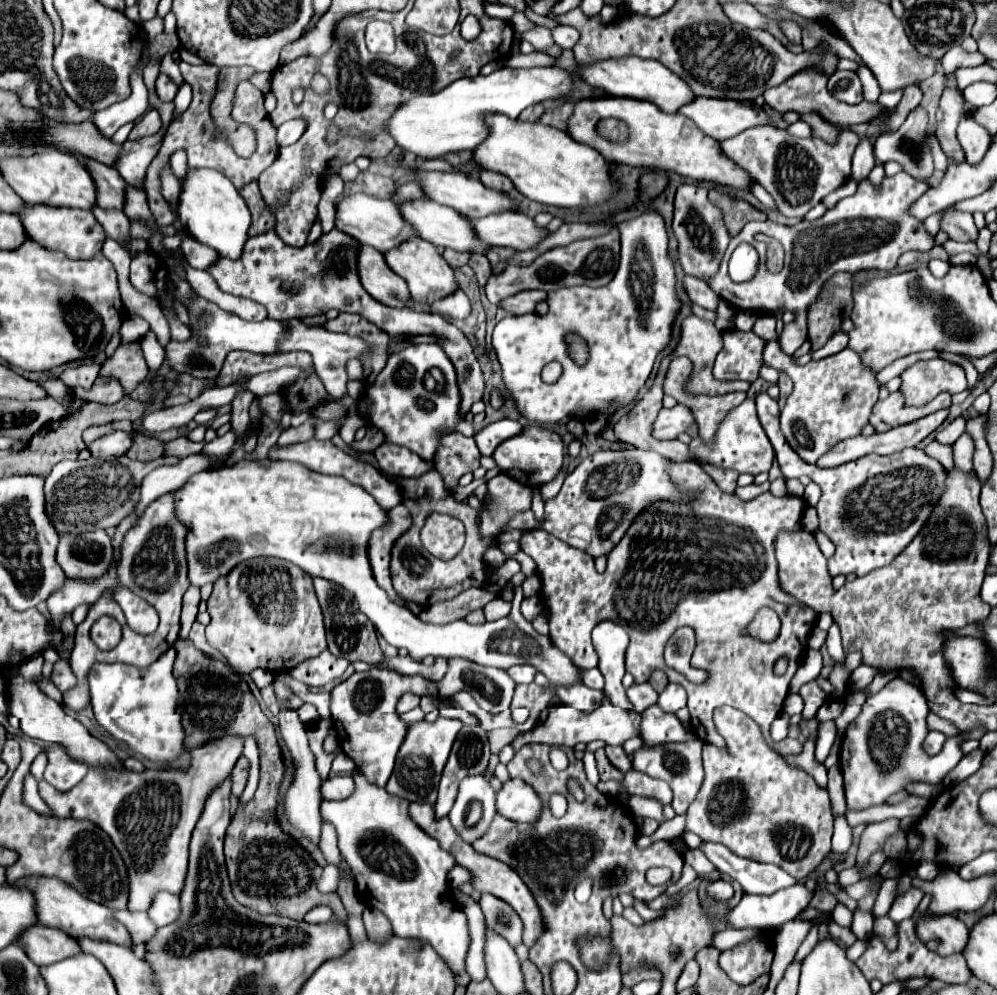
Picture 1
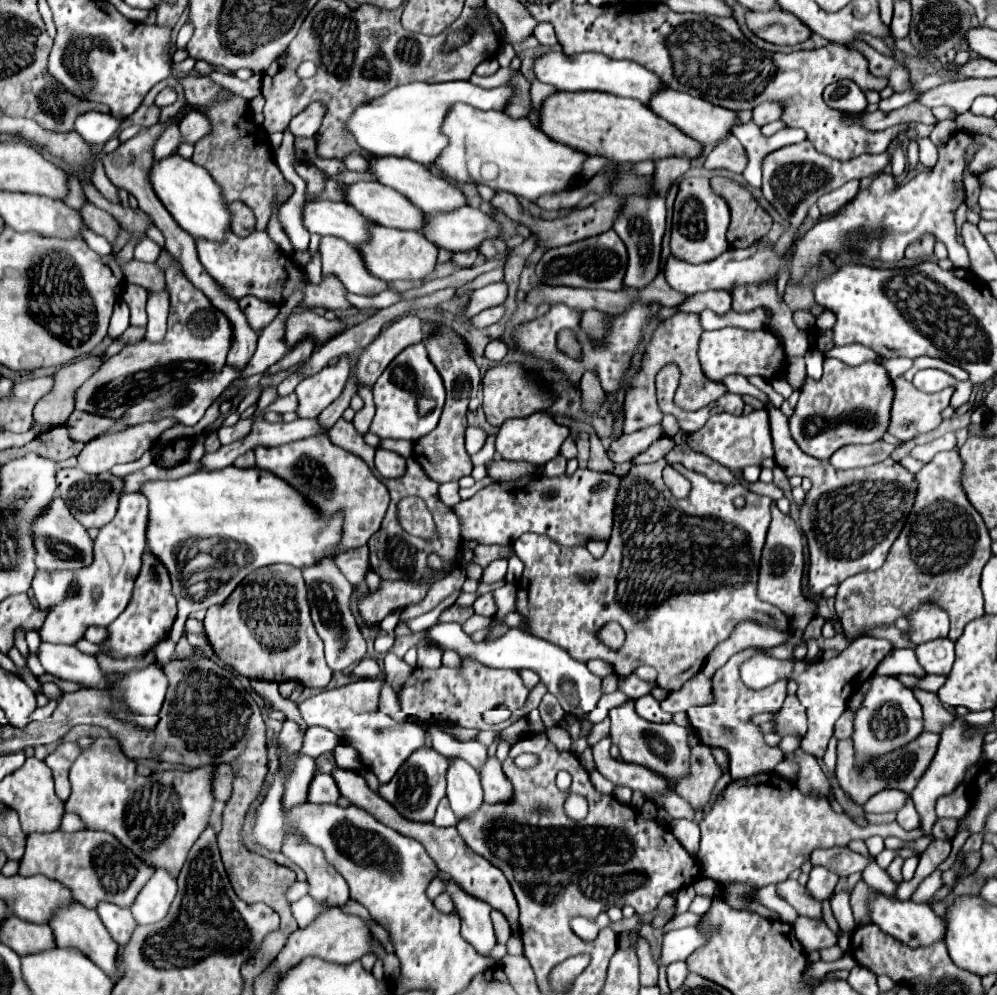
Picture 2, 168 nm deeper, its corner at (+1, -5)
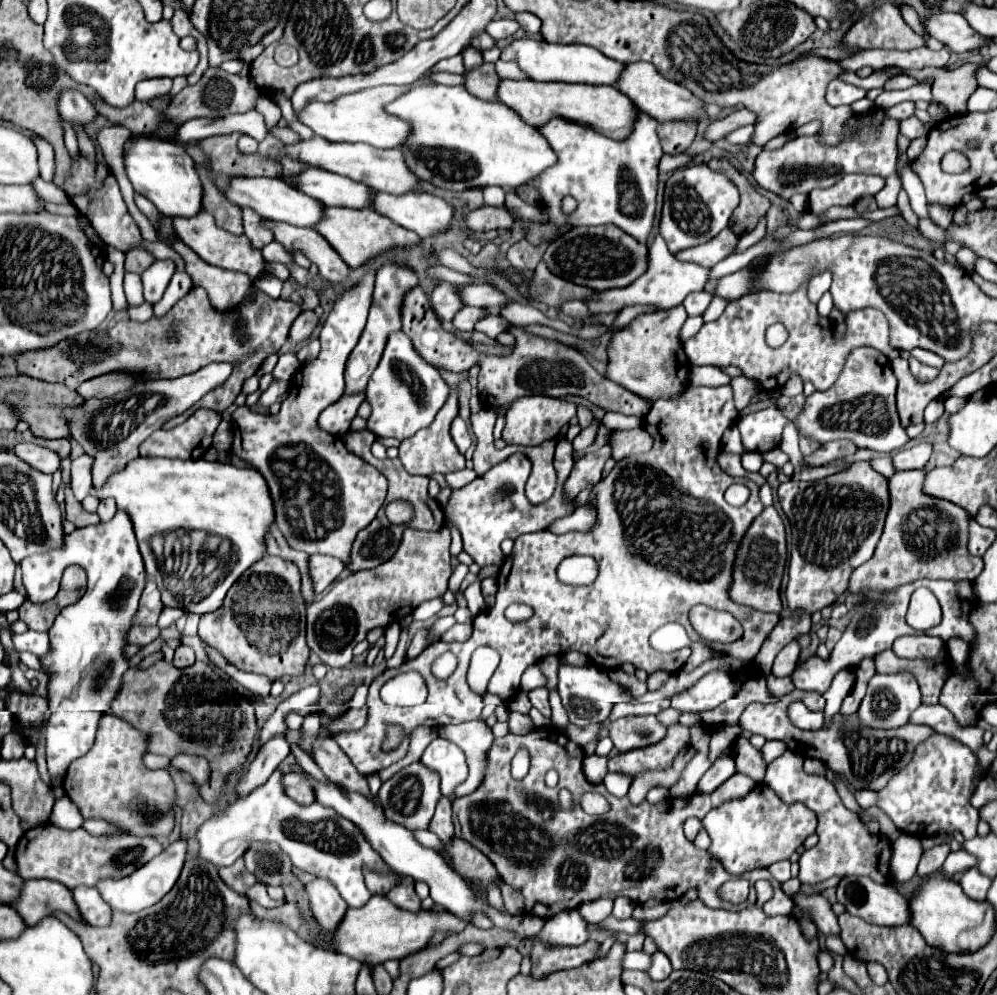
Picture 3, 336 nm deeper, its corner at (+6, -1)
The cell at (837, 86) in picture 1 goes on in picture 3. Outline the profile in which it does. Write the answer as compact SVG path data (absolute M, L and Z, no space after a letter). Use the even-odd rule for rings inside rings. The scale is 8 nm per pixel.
M831 80L829 86L827 86L827 102L831 106L841 106L841 104L853 104L861 98L865 98L865 90L853 86L853 84L847 84L843 80Z

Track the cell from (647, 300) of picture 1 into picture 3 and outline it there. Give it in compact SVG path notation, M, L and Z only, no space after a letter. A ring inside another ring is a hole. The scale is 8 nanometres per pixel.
M639 112L637 118L639 120L635 122L633 134L623 142L615 142L607 136L593 132L593 128L589 128L589 126L581 126L581 124L575 124L575 122L569 122L569 120L563 120L563 118L555 118L555 120L551 120L545 126L539 128L539 132L547 138L551 148L557 152L559 162L555 166L547 168L543 174L539 174L529 184L535 186L541 192L543 206L547 206L547 210L551 214L549 218L551 218L553 224L557 224L557 226L561 226L561 224L599 226L599 224L611 222L617 228L621 228L623 232L627 232L629 236L633 236L635 240L639 240L639 244L647 242L647 236L653 228L653 218L655 218L657 166L659 166L663 152L661 152L661 144L659 144L659 138L657 138L657 120L653 120L651 116L647 116L643 112ZM565 196L573 196L577 200L577 208L571 214L565 214L561 210L561 200Z

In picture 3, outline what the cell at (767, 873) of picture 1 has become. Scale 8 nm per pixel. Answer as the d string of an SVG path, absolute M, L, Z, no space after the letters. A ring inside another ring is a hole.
M797 892L793 896L793 904L813 920L813 924L819 928L821 934L827 936L827 934L839 934L841 932L841 928L837 924L837 916L831 910L831 902L823 894Z

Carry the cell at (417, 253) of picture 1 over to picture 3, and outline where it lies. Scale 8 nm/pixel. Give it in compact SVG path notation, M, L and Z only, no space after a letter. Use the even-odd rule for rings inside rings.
M325 208L325 218L319 222L317 232L325 236L325 240L339 252L339 256L351 266L351 268L359 268L365 262L373 260L375 256L379 256L385 250L391 248L415 248L419 246L421 238L395 224L393 220L389 220L387 216L377 214L375 210L353 210L353 208Z

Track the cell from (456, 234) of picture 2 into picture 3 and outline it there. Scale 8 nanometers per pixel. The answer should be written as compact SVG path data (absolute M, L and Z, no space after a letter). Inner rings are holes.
M373 194L375 212L391 218L395 224L413 230L419 238L431 238L451 228L455 210L443 198L433 194Z

